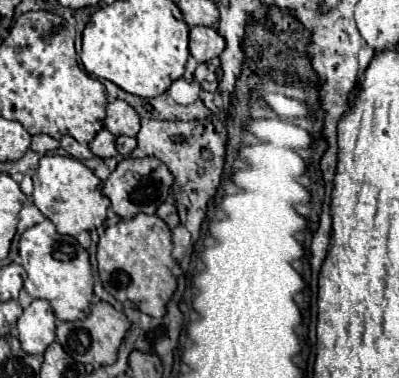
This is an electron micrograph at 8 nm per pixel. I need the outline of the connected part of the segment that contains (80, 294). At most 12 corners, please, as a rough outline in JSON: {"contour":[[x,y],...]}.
{"contour":[[33,203],[17,231],[25,289],[61,321],[85,319],[89,255]]}

